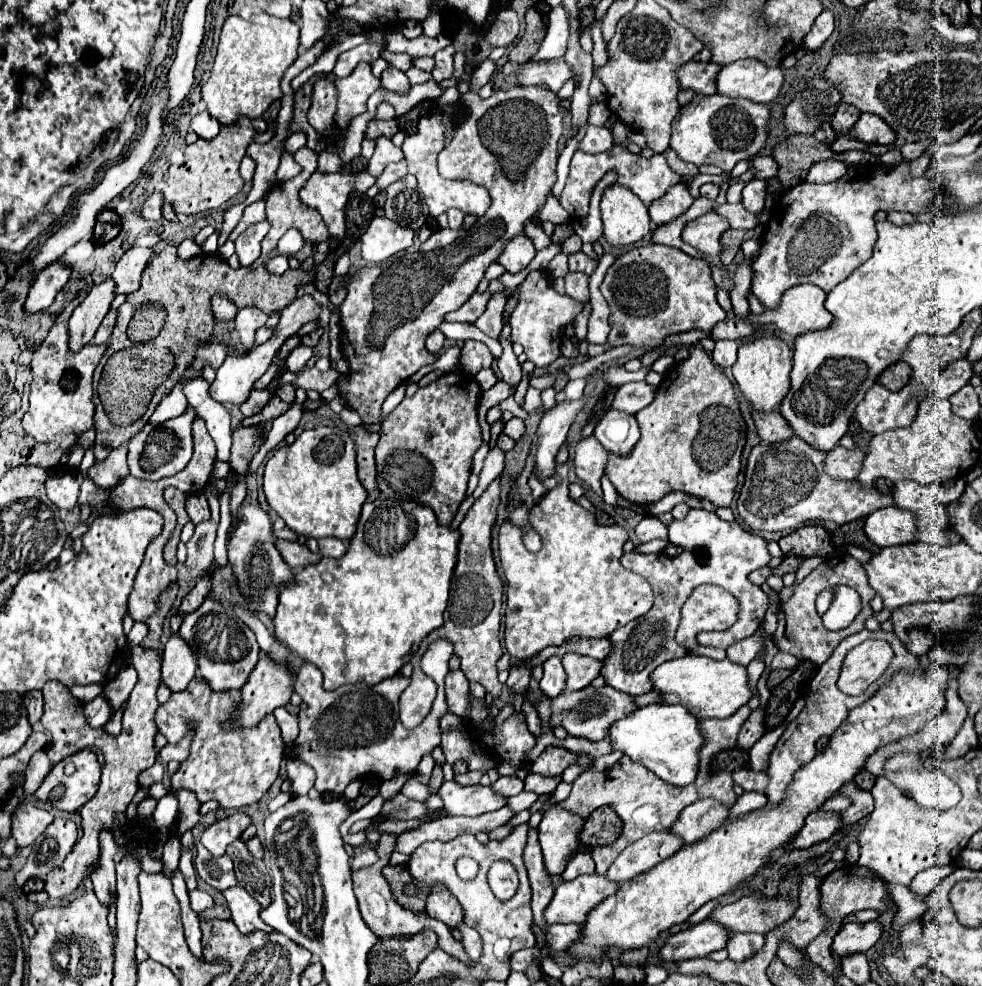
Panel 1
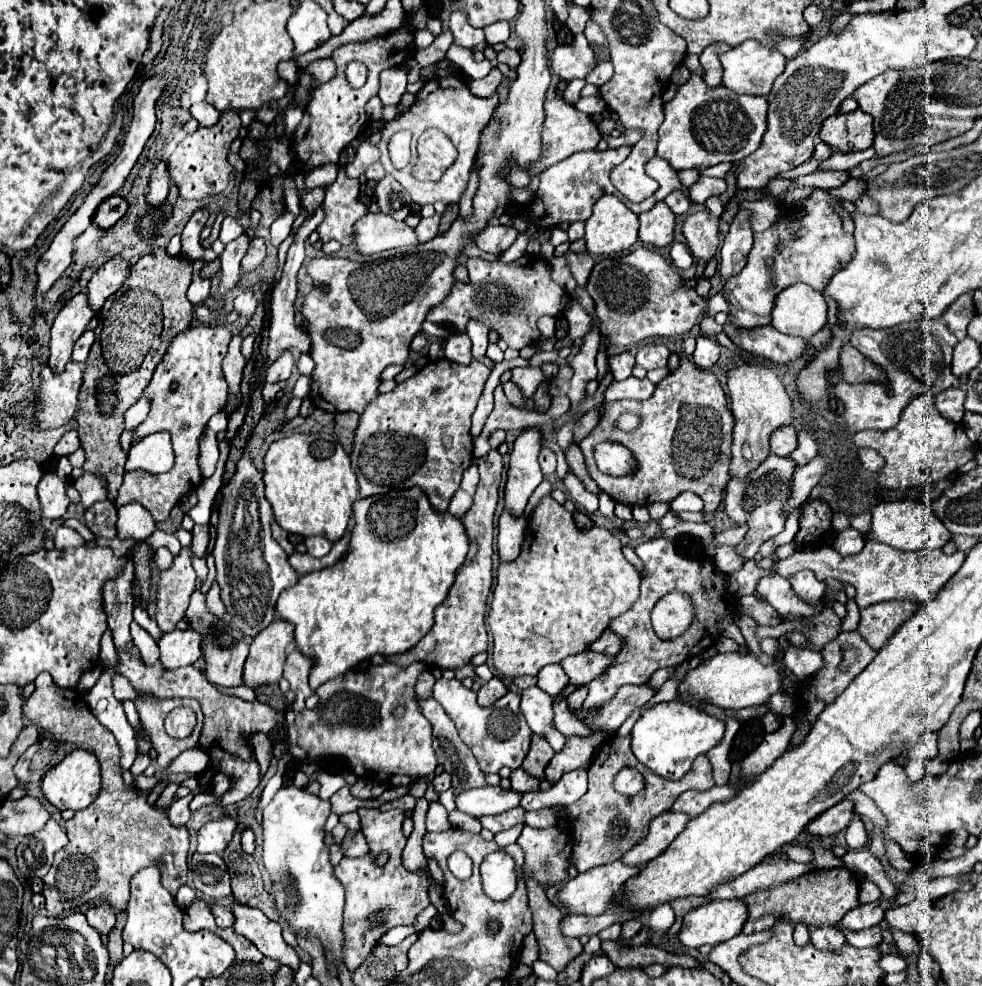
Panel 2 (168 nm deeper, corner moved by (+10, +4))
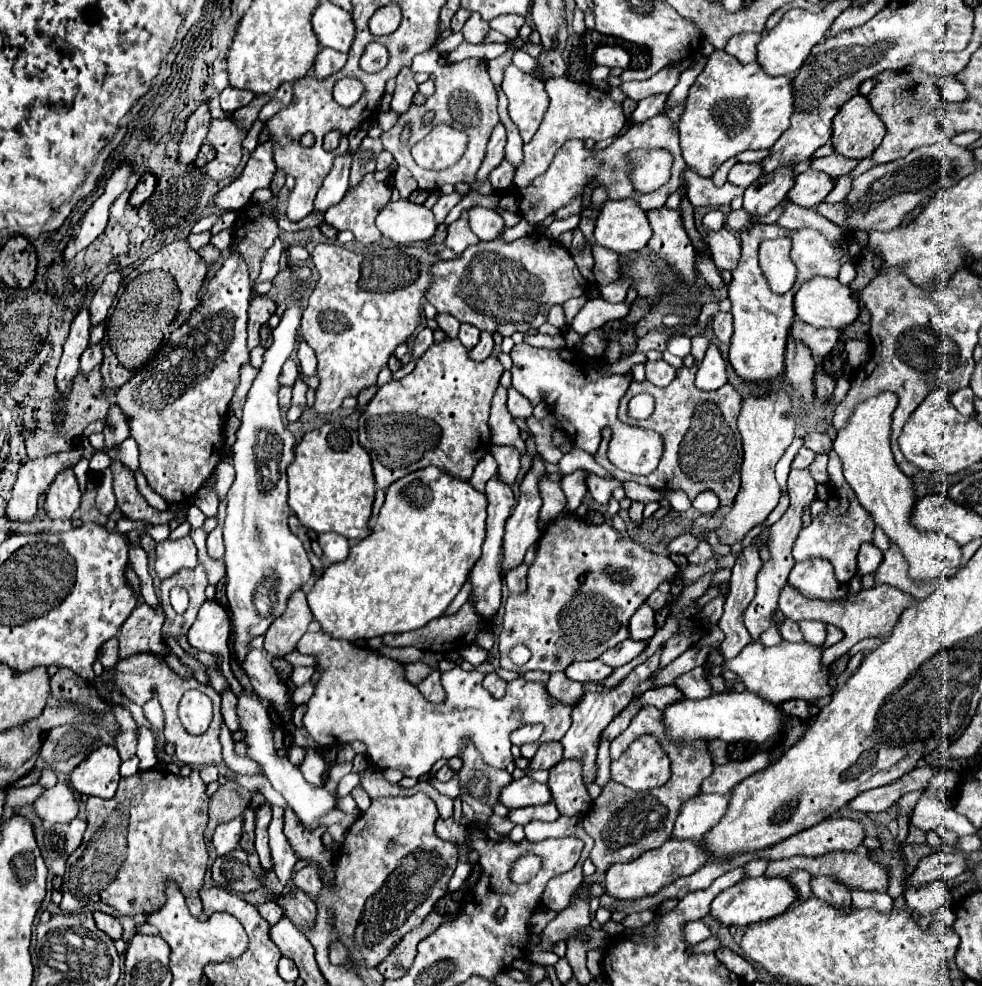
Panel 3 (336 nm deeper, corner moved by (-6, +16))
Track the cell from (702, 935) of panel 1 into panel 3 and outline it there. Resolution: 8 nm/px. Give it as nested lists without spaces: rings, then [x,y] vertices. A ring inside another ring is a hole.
[[[758,876],[758,878],[744,878],[736,886],[728,888],[724,894],[720,894],[712,902],[712,916],[716,916],[726,926],[748,926],[754,922],[764,922],[768,918],[780,916],[786,912],[794,902],[798,900],[796,888],[788,882],[788,878],[770,878],[770,876]]]

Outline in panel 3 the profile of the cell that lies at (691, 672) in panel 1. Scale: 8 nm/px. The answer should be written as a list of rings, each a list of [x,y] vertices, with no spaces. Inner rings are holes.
[[[782,640],[776,646],[762,646],[760,642],[750,642],[744,650],[724,664],[724,670],[732,670],[746,684],[746,690],[756,690],[760,696],[768,696],[774,704],[788,700],[806,700],[816,702],[832,696],[830,686],[830,666],[822,664],[822,648],[808,642],[786,642]]]

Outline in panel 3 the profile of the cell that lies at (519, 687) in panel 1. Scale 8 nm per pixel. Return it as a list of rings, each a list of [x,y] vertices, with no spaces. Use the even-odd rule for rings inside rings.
[[[494,672],[492,674],[486,674],[484,680],[482,680],[482,686],[494,696],[494,698],[502,698],[504,696],[504,688],[506,688],[506,682],[502,678],[498,678]]]

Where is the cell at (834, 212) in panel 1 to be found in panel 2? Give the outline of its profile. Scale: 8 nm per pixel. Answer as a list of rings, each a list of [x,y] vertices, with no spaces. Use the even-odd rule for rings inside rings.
[[[816,188],[808,198],[800,200],[796,206],[782,204],[780,220],[776,220],[768,230],[754,234],[754,246],[748,254],[746,268],[730,278],[722,294],[730,302],[730,316],[734,318],[734,324],[740,328],[756,328],[770,324],[770,312],[774,306],[774,298],[780,290],[788,288],[790,284],[804,282],[812,286],[814,290],[822,292],[828,280],[842,270],[856,254],[856,242],[852,234],[844,232],[842,216],[834,212],[834,206],[842,208],[842,200],[828,194],[828,190]],[[800,210],[804,212],[802,218],[794,218],[792,214]],[[790,224],[800,226],[796,232],[790,230]],[[772,258],[774,266],[768,266],[766,260]]]

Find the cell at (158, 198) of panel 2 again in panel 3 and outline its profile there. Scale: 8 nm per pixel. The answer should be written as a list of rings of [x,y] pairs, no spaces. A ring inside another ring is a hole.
[[[204,102],[186,122],[186,132],[180,140],[180,158],[178,158],[182,164],[190,164],[196,160],[200,146],[206,142],[210,122],[212,122],[212,116],[208,110],[208,102]]]

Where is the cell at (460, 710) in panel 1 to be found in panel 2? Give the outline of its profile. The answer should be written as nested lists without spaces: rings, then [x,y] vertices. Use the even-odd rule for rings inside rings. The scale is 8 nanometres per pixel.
[[[426,670],[424,674],[420,674],[418,678],[418,684],[416,684],[416,694],[418,698],[432,698],[432,688],[434,688],[434,674],[430,670]]]

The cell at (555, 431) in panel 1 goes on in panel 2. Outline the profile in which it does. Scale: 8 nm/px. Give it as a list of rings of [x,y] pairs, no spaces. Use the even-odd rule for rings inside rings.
[[[526,428],[516,438],[510,452],[510,468],[506,482],[506,508],[512,514],[522,514],[528,498],[536,486],[544,480],[542,468],[538,464],[538,454],[542,450],[542,434],[538,428]]]

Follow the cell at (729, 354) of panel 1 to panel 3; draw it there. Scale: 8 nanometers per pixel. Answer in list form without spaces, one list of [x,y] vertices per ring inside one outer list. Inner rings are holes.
[[[712,344],[708,348],[704,360],[698,364],[696,388],[710,392],[710,390],[718,390],[724,384],[726,384],[726,362],[724,362],[720,350],[716,348],[716,344]]]

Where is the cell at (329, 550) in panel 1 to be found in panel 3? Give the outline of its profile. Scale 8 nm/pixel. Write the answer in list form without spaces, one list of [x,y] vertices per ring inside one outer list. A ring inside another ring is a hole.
[[[334,532],[320,534],[320,536],[318,536],[318,544],[320,544],[324,556],[326,556],[332,564],[346,560],[346,556],[348,556],[348,552],[350,552],[348,540],[344,540],[344,536],[334,534]]]

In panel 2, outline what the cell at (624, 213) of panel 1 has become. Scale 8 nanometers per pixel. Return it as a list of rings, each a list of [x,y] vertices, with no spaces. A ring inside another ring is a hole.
[[[604,194],[586,220],[586,250],[614,254],[628,250],[638,240],[638,216],[614,194]]]

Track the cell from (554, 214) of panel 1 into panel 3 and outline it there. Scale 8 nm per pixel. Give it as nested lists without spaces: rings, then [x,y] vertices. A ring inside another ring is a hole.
[[[506,160],[500,162],[500,166],[496,166],[494,172],[490,172],[490,184],[500,192],[510,188],[512,180],[514,180],[514,168]]]

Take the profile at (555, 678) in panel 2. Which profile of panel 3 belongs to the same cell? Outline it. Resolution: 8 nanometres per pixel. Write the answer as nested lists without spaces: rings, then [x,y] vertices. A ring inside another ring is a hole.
[[[590,660],[590,662],[570,664],[564,672],[568,678],[572,678],[576,682],[602,682],[604,678],[608,678],[612,674],[612,668],[600,660]]]

